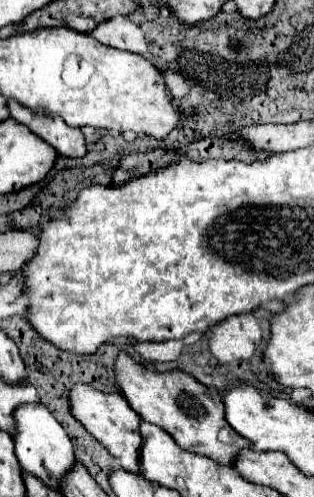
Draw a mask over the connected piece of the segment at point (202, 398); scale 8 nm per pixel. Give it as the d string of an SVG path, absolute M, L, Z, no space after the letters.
M125 352L119 354L117 366L115 366L115 376L121 394L127 398L131 408L145 420L151 422L165 432L173 436L173 440L187 452L195 452L201 456L207 456L215 460L217 464L229 464L237 460L241 448L251 446L247 440L237 440L235 444L223 444L219 442L219 430L227 426L225 420L225 406L217 390L211 390L197 382L193 376L185 372L151 372L145 370L141 364L137 364L133 358L129 358Z

